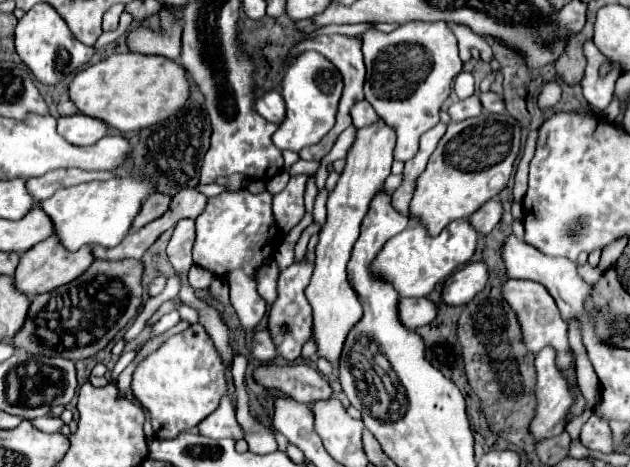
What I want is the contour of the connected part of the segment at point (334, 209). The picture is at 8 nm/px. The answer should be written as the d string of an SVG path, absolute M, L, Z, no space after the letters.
M380 120L372 126L360 128L354 146L348 152L346 168L326 202L328 218L320 230L320 242L316 246L316 260L314 260L314 276L306 288L306 298L314 308L314 336L318 344L318 356L328 358L334 366L338 364L350 328L362 318L362 306L358 294L352 290L346 278L346 264L350 260L354 242L358 240L360 224L370 208L372 198L376 196L376 192L382 190L386 178L390 176L394 146L396 146L396 132L386 122Z

